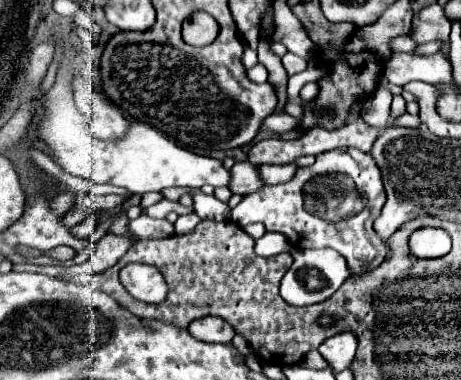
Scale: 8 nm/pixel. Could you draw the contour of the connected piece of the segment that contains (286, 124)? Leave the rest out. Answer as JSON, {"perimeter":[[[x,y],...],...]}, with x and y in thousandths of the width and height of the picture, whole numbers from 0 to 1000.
{"perimeter":[[[592,297],[584,303],[584,313],[575,313],[570,334],[584,334],[588,345],[601,345],[601,350],[618,350],[618,345],[636,345],[653,329],[649,313],[623,303],[623,297]]]}

